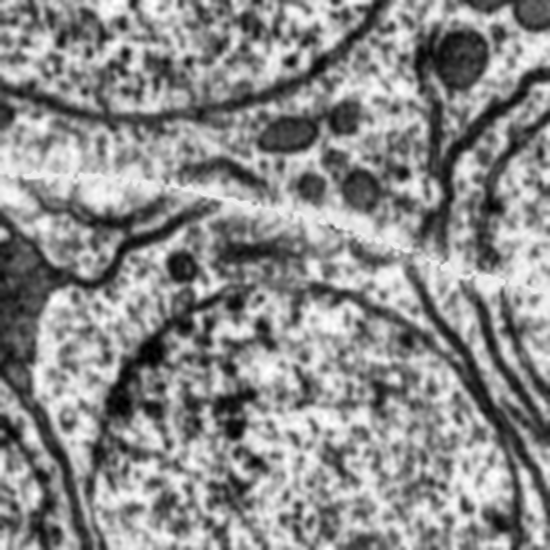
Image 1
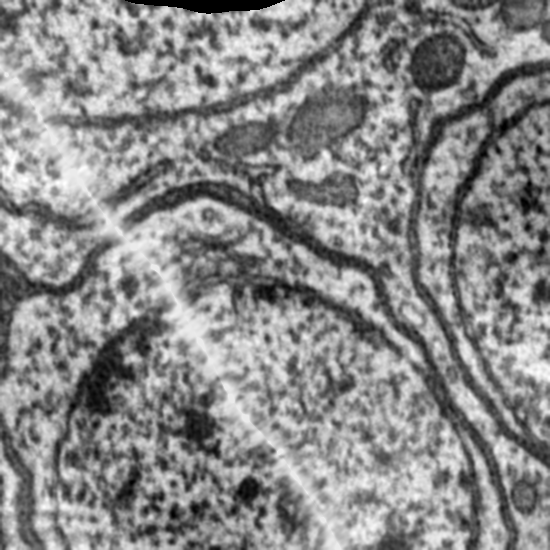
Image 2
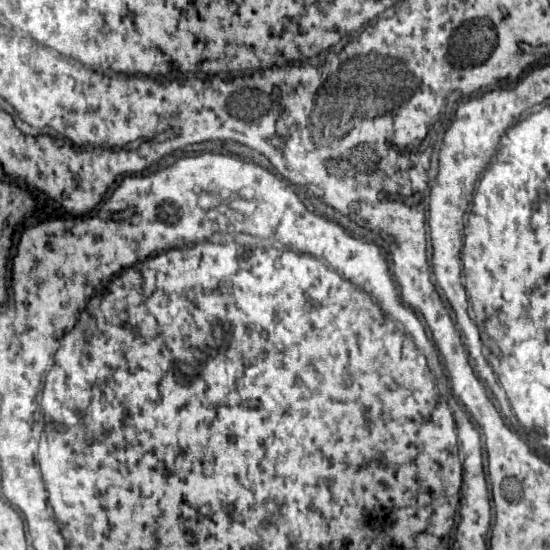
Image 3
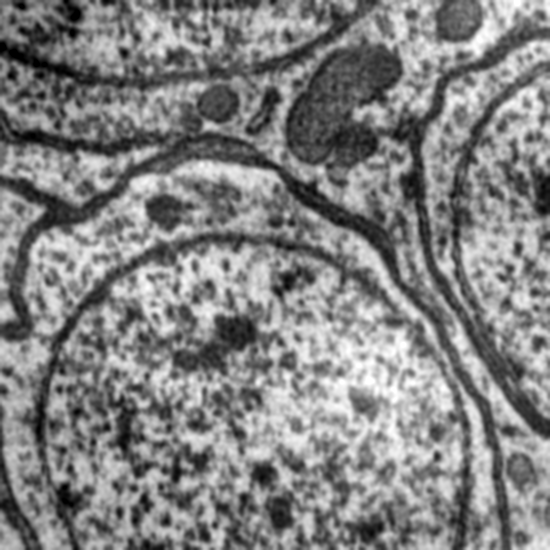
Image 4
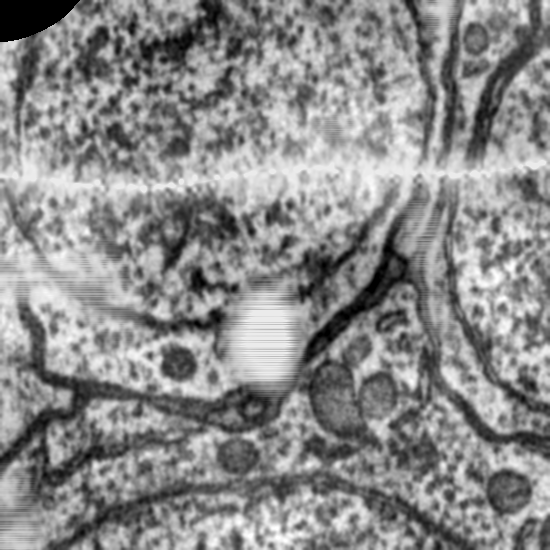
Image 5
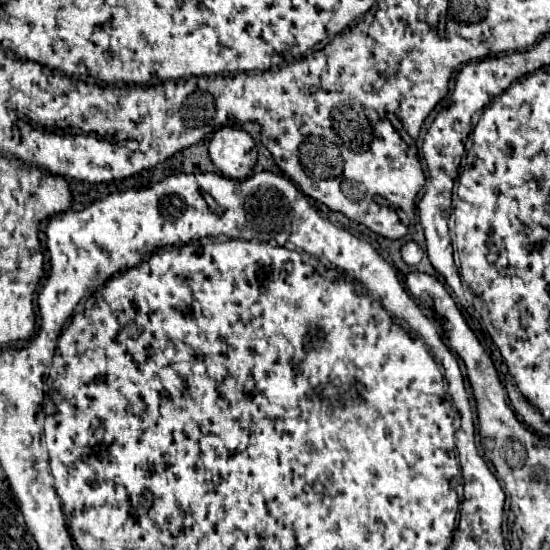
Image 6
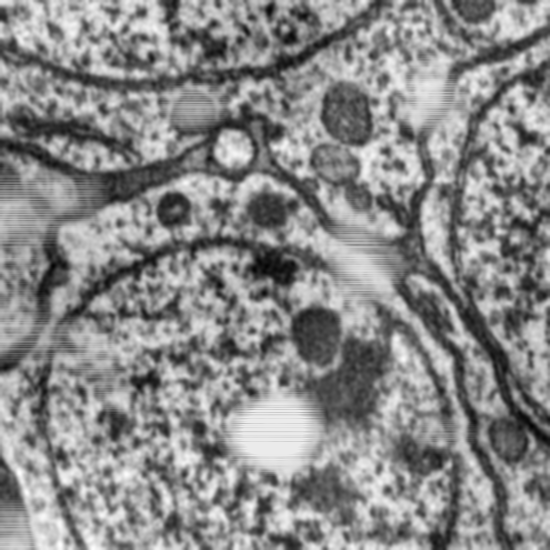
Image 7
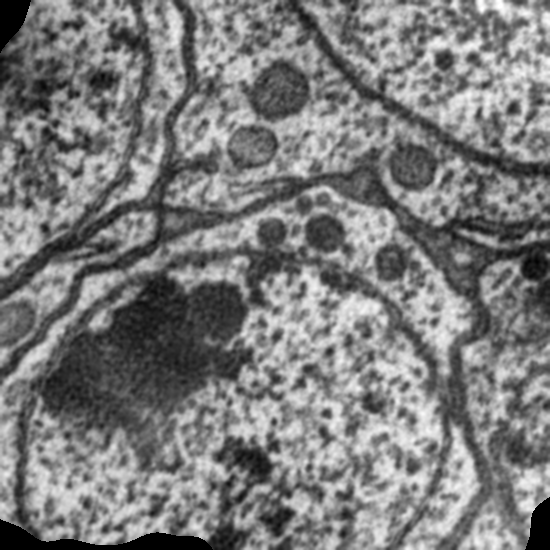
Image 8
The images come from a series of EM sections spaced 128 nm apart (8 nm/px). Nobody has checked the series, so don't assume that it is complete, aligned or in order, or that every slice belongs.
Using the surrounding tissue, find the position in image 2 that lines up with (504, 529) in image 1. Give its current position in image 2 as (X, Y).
(461, 528)

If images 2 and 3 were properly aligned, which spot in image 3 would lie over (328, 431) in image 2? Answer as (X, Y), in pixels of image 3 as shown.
(324, 403)

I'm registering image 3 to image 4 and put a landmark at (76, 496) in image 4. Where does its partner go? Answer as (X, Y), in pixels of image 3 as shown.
(66, 489)

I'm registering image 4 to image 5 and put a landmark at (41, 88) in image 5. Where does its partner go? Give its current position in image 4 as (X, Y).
(82, 510)

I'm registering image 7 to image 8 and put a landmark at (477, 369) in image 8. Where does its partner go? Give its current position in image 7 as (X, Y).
(52, 281)

